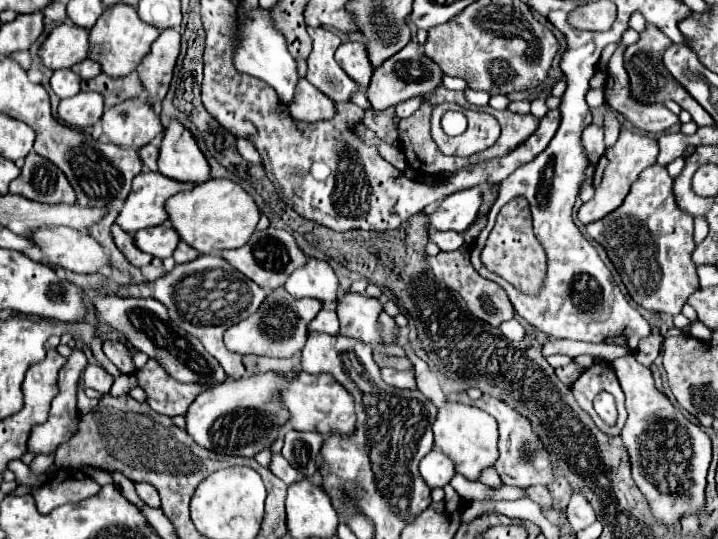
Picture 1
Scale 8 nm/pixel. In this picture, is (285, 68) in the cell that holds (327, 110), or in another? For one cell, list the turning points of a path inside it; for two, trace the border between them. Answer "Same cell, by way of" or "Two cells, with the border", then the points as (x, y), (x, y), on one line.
Two cells, with the border (289, 107), (289, 105), (292, 104), (292, 102), (294, 102), (295, 100), (297, 87), (299, 86), (299, 81), (303, 79)

